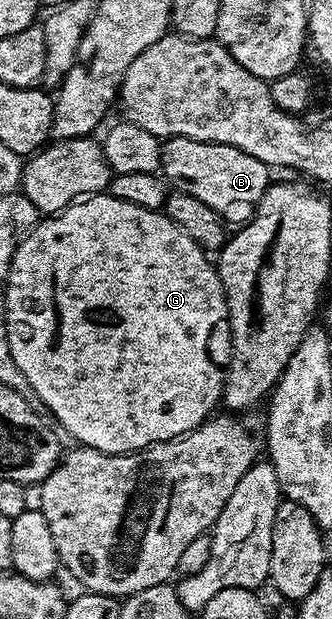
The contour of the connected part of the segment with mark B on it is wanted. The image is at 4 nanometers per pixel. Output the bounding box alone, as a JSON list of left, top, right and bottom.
[160,137,272,226]

